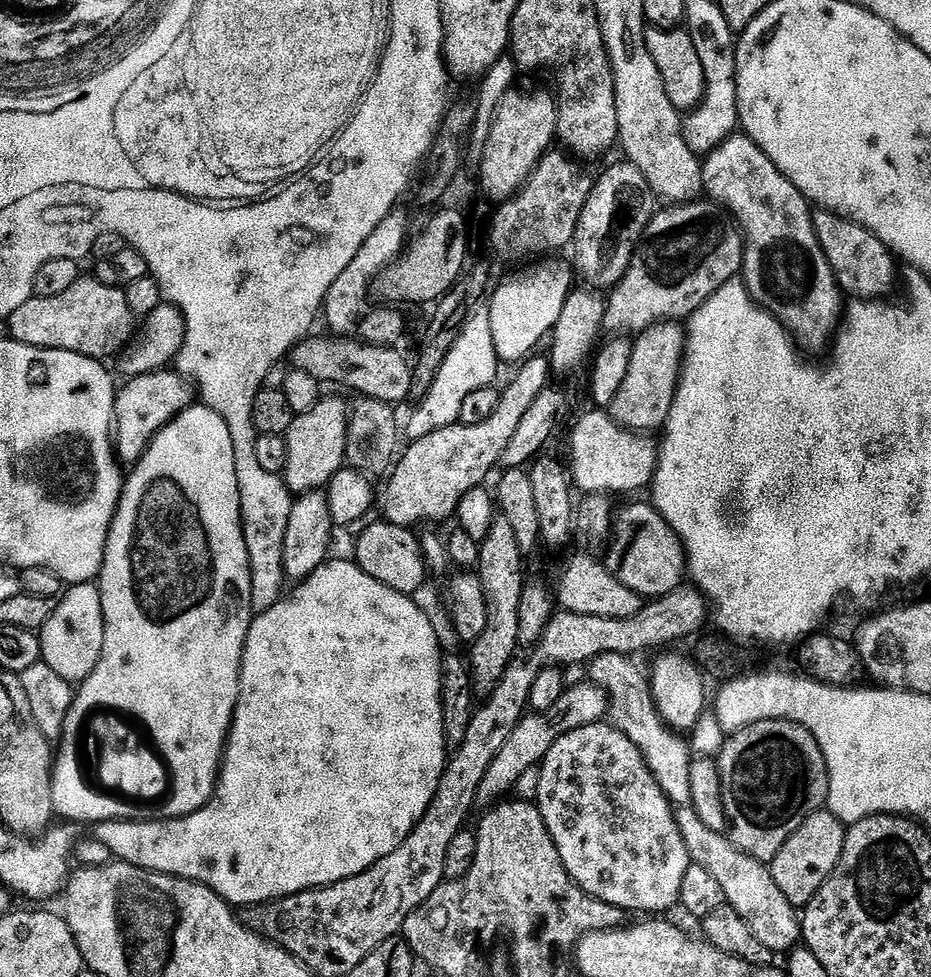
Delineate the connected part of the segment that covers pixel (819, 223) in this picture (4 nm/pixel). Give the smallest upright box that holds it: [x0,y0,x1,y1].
[812,207,898,298]

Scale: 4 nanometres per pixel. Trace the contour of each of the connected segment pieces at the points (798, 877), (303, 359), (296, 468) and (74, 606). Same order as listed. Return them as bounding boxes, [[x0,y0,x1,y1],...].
[[770,810,846,910],[290,335,414,406],[282,398,350,494],[39,583,106,682]]

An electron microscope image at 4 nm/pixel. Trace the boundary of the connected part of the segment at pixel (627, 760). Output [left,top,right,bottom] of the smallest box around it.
[535,722,690,914]

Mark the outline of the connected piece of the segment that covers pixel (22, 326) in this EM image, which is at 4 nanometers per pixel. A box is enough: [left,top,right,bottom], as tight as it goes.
[6,274,138,361]

